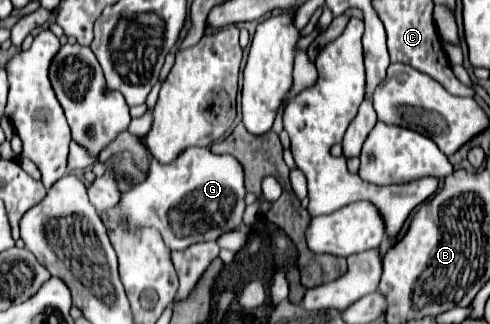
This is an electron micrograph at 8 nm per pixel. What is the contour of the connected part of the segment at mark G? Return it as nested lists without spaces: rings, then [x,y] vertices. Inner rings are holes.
[[[188,147],[182,157],[174,159],[174,163],[158,163],[154,157],[150,161],[150,175],[146,181],[134,185],[132,189],[120,195],[116,207],[100,213],[106,229],[112,231],[136,231],[138,227],[156,227],[170,249],[186,249],[200,241],[216,241],[222,233],[236,229],[242,223],[244,213],[244,169],[232,155],[214,155],[206,147]]]

